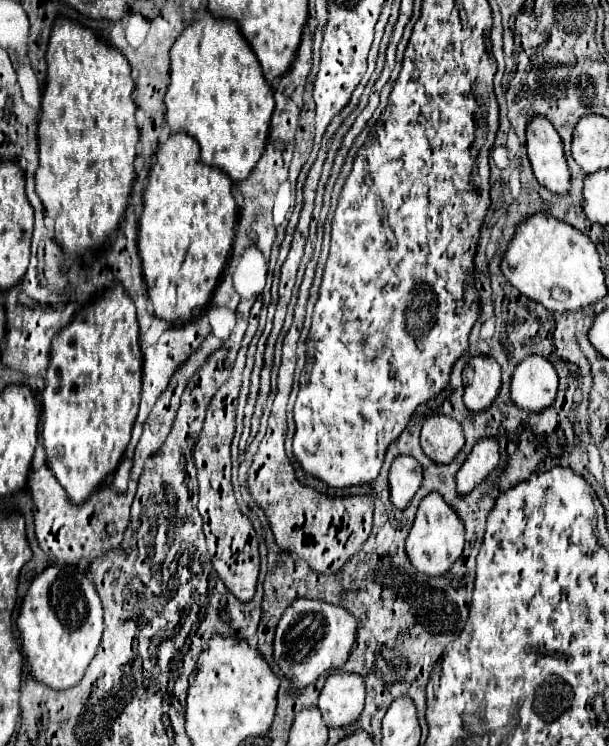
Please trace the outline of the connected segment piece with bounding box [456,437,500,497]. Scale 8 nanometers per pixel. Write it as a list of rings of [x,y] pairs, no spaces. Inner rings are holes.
[[[488,437],[480,439],[456,475],[458,495],[460,497],[470,495],[498,467],[498,461],[500,461],[500,455],[498,455],[496,441]]]

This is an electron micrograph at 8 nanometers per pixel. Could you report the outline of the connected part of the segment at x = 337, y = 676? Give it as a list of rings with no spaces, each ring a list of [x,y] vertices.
[[[332,673],[320,691],[318,709],[328,729],[354,725],[364,709],[364,681],[354,673]]]

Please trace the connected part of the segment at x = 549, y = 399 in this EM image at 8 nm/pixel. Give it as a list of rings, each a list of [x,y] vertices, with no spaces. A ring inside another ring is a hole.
[[[538,355],[524,359],[514,375],[510,397],[514,405],[530,415],[538,415],[544,409],[552,407],[558,391],[558,375],[554,367]]]

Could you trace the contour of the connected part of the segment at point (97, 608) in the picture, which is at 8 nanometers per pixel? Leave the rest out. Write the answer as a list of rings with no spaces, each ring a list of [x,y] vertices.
[[[52,563],[28,587],[18,619],[22,655],[32,677],[50,689],[70,689],[82,677],[102,639],[102,603],[94,583],[74,565]]]

